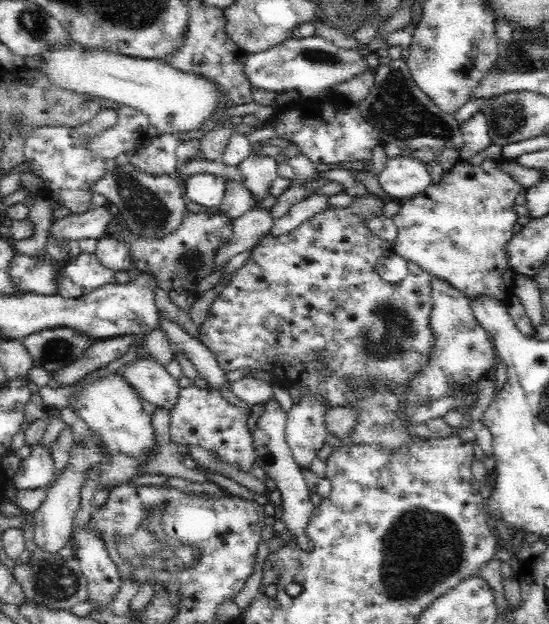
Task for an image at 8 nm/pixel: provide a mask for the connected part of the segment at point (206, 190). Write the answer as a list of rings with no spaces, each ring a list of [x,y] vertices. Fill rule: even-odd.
[[[196,173],[182,180],[185,197],[203,208],[218,208],[225,198],[226,180],[209,173]]]

